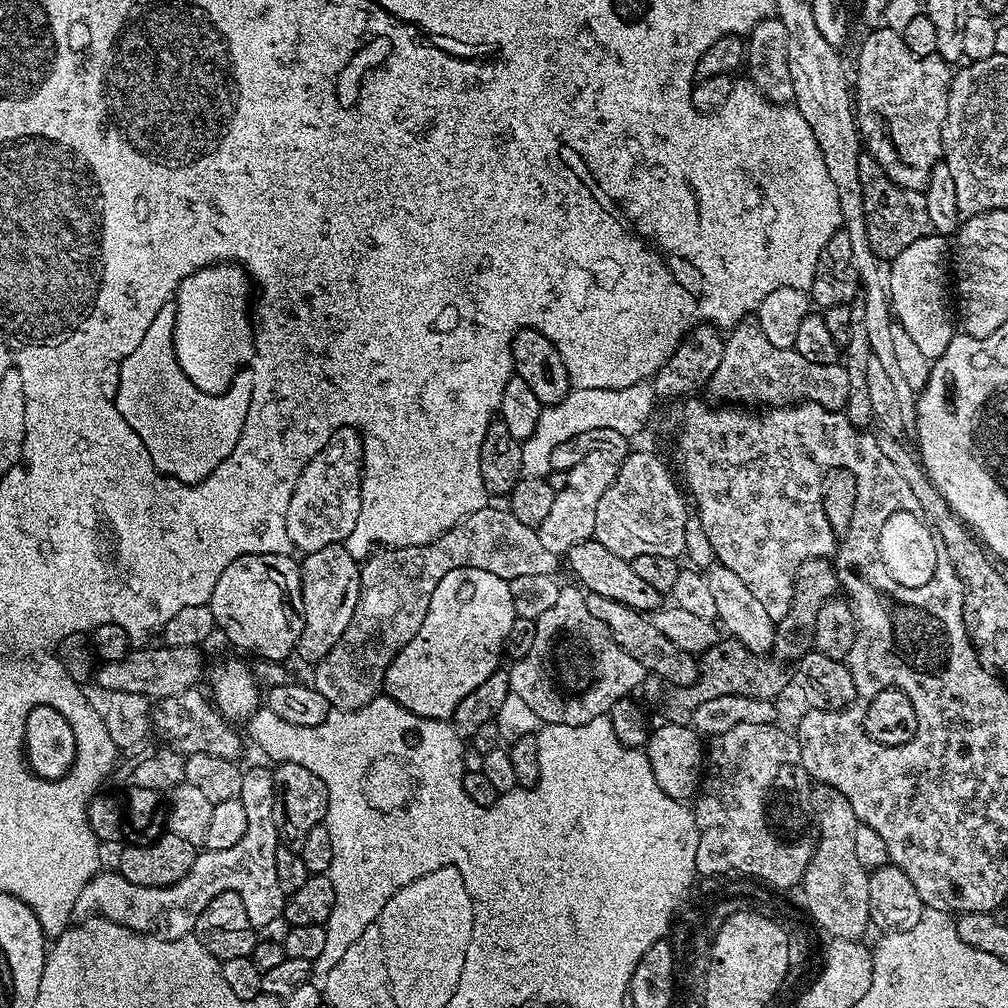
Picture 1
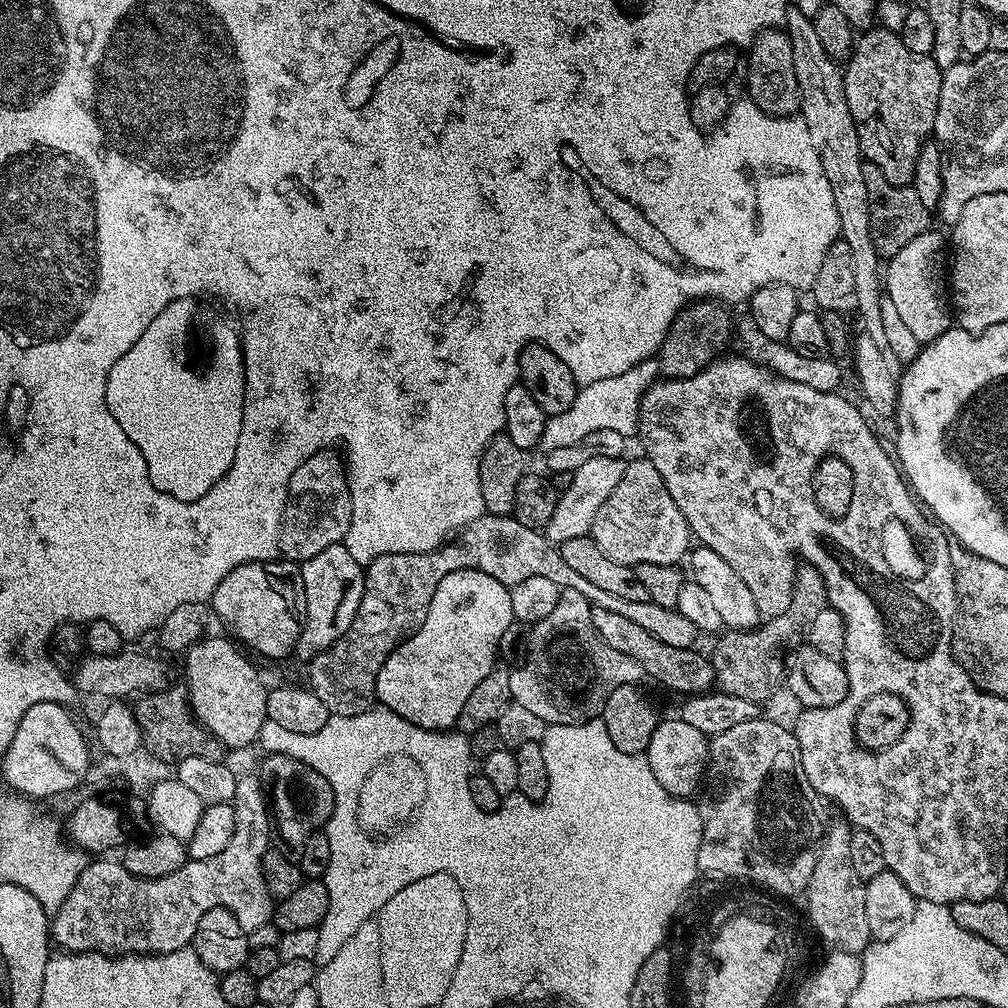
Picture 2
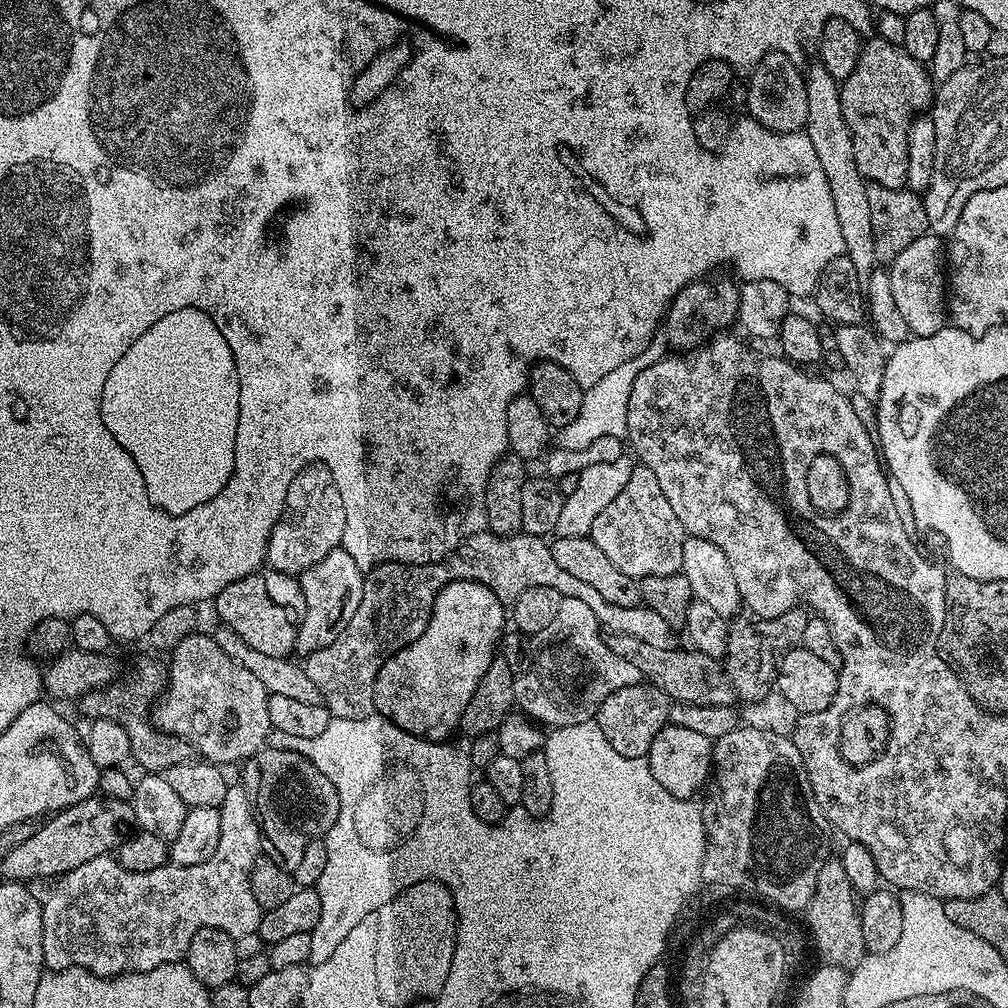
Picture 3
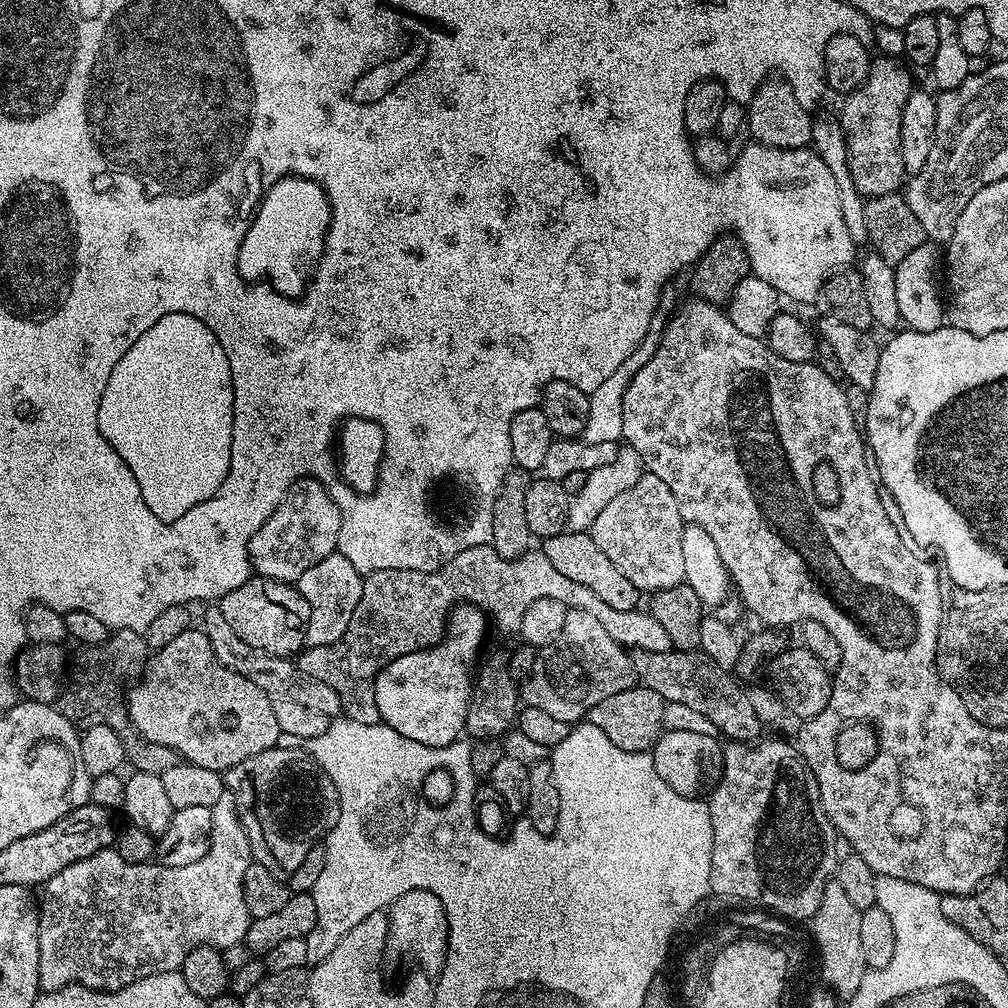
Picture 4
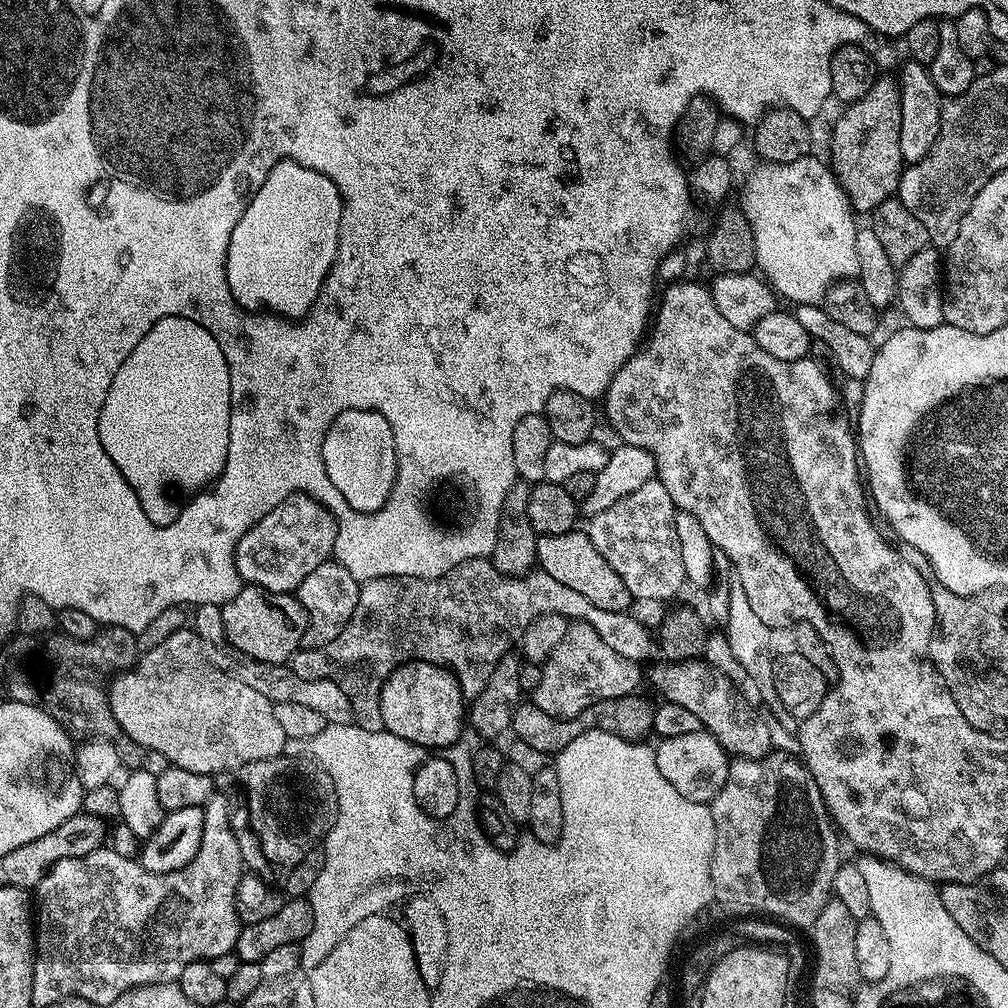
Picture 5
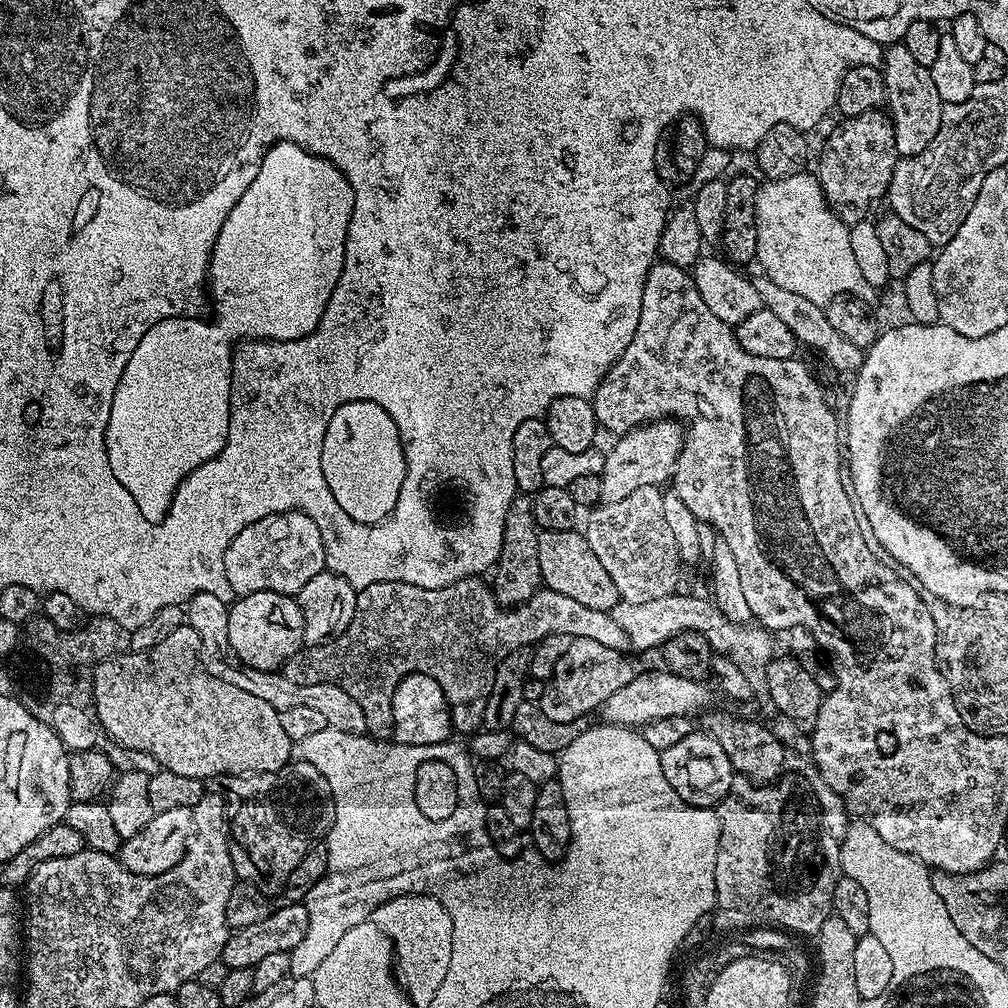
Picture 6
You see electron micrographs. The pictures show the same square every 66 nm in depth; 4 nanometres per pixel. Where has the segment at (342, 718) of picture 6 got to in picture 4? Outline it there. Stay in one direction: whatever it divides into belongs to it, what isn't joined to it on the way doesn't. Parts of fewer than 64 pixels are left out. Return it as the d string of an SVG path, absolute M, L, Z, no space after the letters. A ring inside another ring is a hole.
M208 606L204 612L204 624L202 630L214 650L216 660L222 666L250 678L258 690L262 690L273 700L287 698L307 706L310 710L318 710L318 714L326 714L329 718L341 715L340 699L334 694L334 689L326 686L326 682L318 682L318 678L310 678L310 674L302 674L300 667L296 665L295 659L286 656L271 656L262 650L254 650L254 646L246 646L234 629L226 623L222 610L218 606Z

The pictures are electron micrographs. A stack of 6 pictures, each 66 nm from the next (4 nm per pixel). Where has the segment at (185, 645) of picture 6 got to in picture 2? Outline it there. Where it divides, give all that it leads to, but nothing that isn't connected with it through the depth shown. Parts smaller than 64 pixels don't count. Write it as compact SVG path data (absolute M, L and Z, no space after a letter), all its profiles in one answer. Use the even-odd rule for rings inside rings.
M205 635L203 640L199 640L182 656L182 680L188 689L191 713L196 722L212 733L214 739L225 749L248 748L259 741L262 726L268 721L268 688L260 677L259 670L243 656L245 653L227 635L212 635Z

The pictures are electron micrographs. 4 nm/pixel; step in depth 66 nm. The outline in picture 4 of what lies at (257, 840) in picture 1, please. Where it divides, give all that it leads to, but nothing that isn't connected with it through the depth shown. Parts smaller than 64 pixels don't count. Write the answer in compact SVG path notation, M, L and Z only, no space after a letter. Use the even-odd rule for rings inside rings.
M225 790L211 809L209 849L201 861L190 866L167 868L160 862L126 862L109 847L66 866L43 885L44 897L38 900L38 974L45 993L71 984L117 992L138 978L183 969L186 957L201 944L223 950L243 941L250 923L242 890L242 878L254 862L250 842L229 792Z

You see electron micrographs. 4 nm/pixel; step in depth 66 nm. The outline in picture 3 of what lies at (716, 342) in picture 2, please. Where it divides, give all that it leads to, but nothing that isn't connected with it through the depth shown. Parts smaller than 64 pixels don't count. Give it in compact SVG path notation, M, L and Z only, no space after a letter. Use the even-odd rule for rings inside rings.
M712 274L703 280L687 284L676 295L662 324L663 331L665 333L668 331L668 344L672 347L669 349L687 354L711 340L713 336L727 333L731 329L728 327L737 323L740 315L741 285L731 275L730 277L720 275L724 274Z

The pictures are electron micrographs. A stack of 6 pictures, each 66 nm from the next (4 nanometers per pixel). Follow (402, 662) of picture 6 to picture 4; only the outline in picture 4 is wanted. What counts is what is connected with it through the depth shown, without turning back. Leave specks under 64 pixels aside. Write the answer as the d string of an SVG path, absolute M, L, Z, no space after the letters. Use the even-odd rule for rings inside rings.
M491 544L470 546L470 550L462 550L462 554L455 556L452 561L444 565L439 572L415 572L414 570L378 570L364 576L362 598L354 610L354 618L350 618L350 626L346 630L344 639L331 648L309 648L295 657L295 662L302 670L302 674L310 674L310 678L318 678L318 682L326 682L326 686L334 689L338 694L343 715L354 722L363 724L379 724L378 702L374 702L374 682L380 671L394 658L402 658L402 654L417 652L423 648L431 648L440 643L448 626L448 614L457 602L471 602L484 609L490 617L491 623L496 624L504 632L519 633L522 618L526 610L539 599L552 598L565 604L566 608L586 610L593 618L598 618L606 629L606 634L614 638L625 650L641 648L647 652L673 651L670 637L662 622L654 618L647 610L614 610L607 602L602 602L586 586L578 586L578 582L570 582L546 558L543 550L529 550L519 556L517 560L507 560L496 553Z

